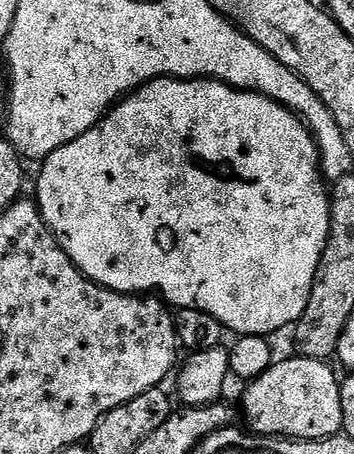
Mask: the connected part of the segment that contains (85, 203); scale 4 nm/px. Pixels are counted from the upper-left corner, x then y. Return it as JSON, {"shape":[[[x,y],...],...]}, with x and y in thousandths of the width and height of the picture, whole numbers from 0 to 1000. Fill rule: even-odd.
{"shape":[[[438,172],[427,181],[387,198],[373,198],[333,229],[302,244],[302,253],[251,291],[218,300],[195,317],[161,326],[138,346],[119,350],[110,374],[110,394],[99,401],[96,443],[110,456],[116,476],[127,493],[150,511],[161,537],[206,573],[206,581],[251,617],[263,617],[280,630],[294,630],[311,639],[328,639],[345,648],[376,648],[384,652],[446,652],[463,667],[480,670],[506,683],[565,683],[582,692],[596,692],[624,711],[633,729],[655,738],[684,740],[692,736],[740,736],[768,740],[785,727],[831,720],[847,696],[862,687],[862,670],[873,670],[873,643],[884,643],[884,626],[895,608],[895,581],[907,581],[907,564],[918,555],[918,537],[929,529],[929,502],[935,500],[935,430],[927,412],[918,407],[918,394],[910,374],[901,370],[901,328],[890,322],[890,302],[867,289],[842,251],[831,251],[816,238],[805,238],[791,225],[774,225],[760,211],[746,207],[718,207],[709,198],[672,198],[664,189],[647,189],[633,181],[610,181],[605,172]]]}

